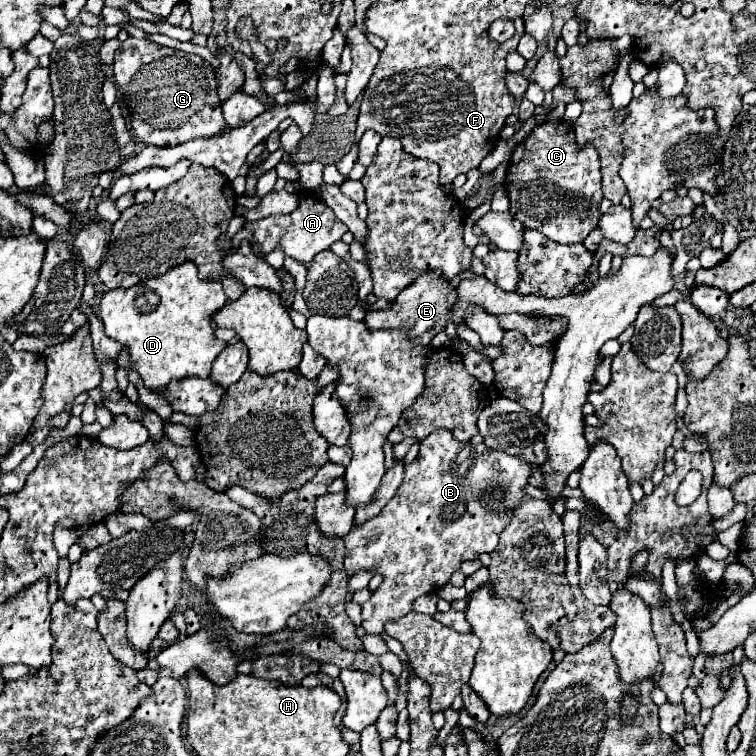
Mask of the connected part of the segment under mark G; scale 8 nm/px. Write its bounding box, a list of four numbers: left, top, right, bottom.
[114,38,230,146]

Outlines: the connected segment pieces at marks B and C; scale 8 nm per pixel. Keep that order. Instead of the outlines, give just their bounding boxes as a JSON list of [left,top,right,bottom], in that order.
[[342,428,532,634],[506,120,602,252]]

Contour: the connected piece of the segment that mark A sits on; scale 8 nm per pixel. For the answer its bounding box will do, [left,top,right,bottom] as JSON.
[244,190,348,270]

